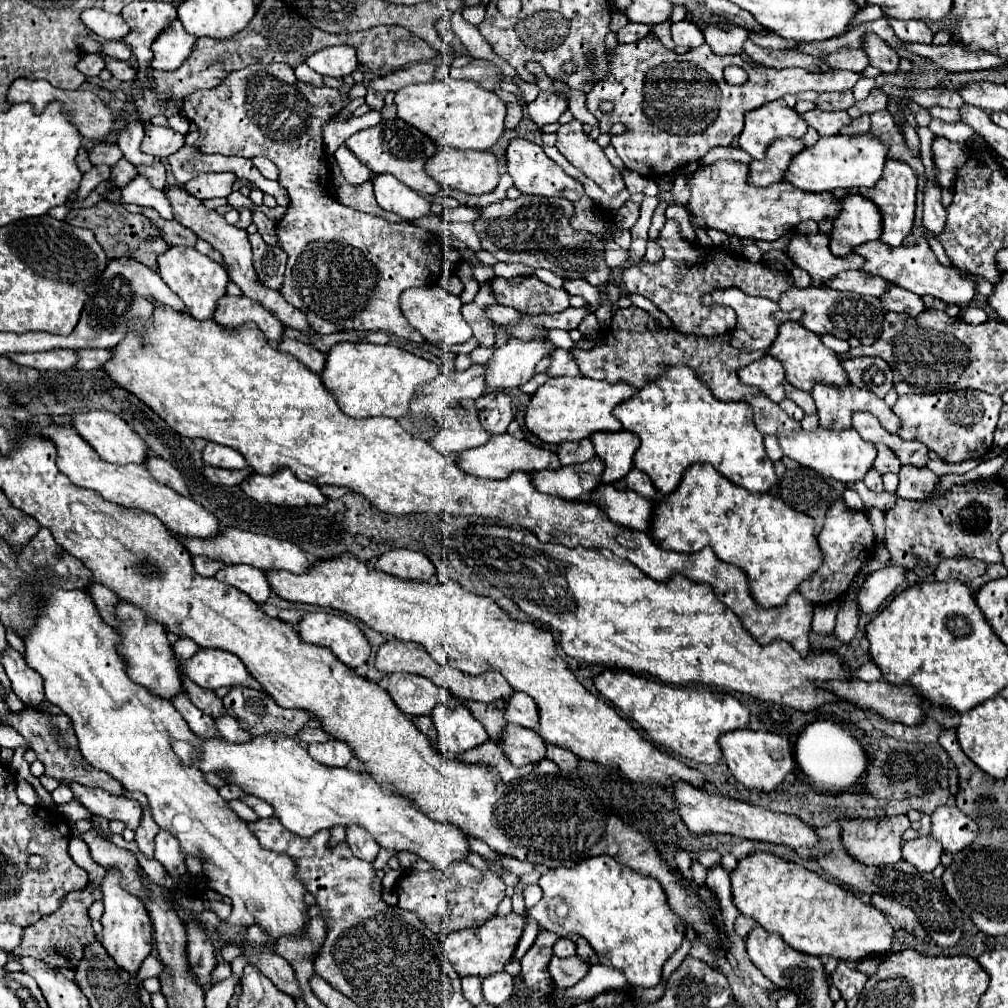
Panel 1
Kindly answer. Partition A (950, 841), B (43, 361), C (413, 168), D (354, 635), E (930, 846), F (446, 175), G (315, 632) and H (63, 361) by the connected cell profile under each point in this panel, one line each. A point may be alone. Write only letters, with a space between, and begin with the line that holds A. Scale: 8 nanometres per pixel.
A
B H
C
D G
E
F

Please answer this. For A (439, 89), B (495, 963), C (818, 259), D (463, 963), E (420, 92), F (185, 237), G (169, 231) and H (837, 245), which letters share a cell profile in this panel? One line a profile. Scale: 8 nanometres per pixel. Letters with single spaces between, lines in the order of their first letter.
A E
B D
C
F G
H

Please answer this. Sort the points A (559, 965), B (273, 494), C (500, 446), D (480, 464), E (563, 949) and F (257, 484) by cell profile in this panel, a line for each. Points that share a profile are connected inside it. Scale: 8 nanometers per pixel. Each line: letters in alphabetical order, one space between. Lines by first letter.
A
B F
C D
E

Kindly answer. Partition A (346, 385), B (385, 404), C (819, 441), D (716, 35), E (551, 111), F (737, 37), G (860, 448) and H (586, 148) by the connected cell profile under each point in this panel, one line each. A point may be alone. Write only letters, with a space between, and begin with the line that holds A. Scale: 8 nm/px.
A B
C G
D F
E
H

